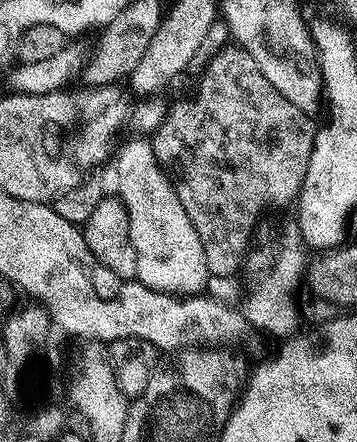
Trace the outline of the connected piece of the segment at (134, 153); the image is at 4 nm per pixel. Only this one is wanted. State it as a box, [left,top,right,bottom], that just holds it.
[115,137,209,295]

